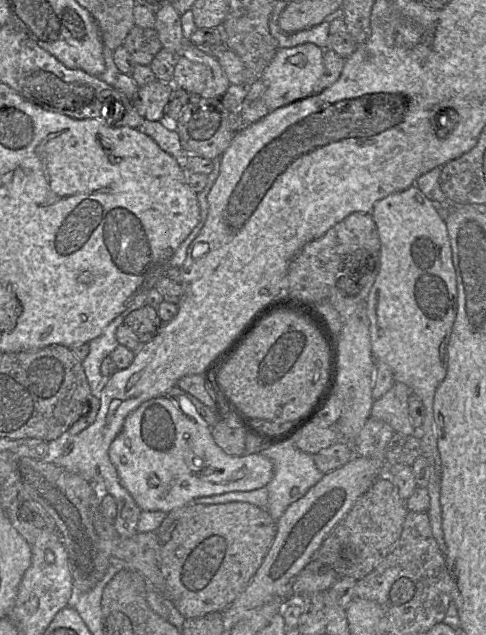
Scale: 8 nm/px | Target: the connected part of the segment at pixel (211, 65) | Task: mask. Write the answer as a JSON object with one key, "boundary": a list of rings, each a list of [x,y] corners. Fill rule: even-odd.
{"boundary":[[[189,40],[186,41],[182,54],[189,56],[205,68],[206,86],[201,95],[221,98],[230,86],[230,82],[217,58],[199,50]]]}

